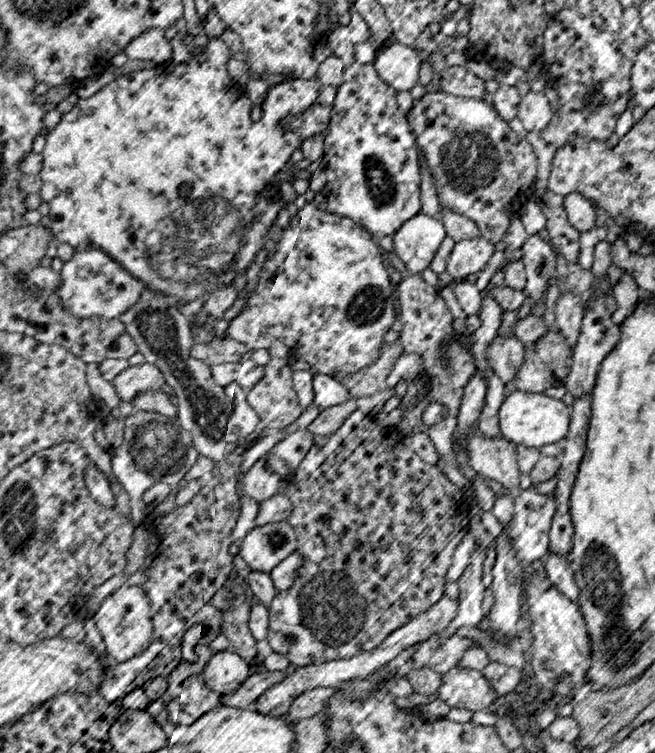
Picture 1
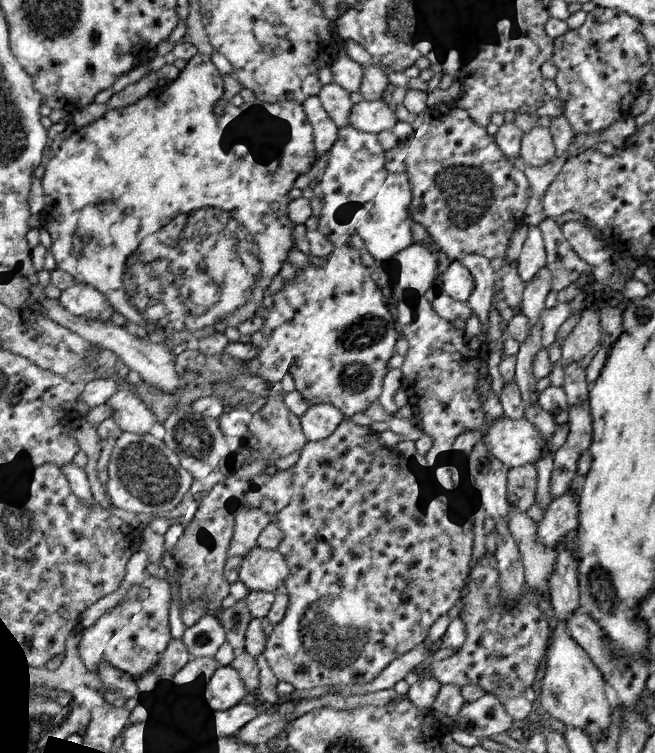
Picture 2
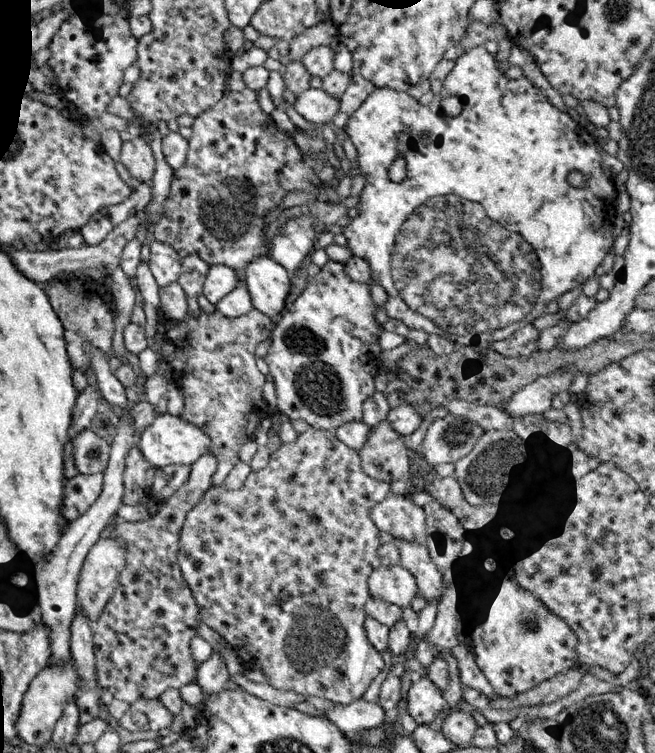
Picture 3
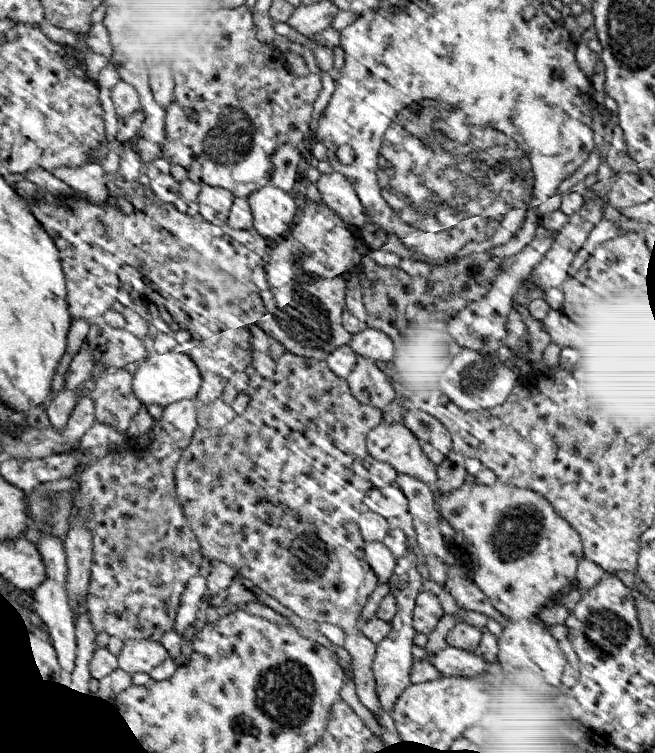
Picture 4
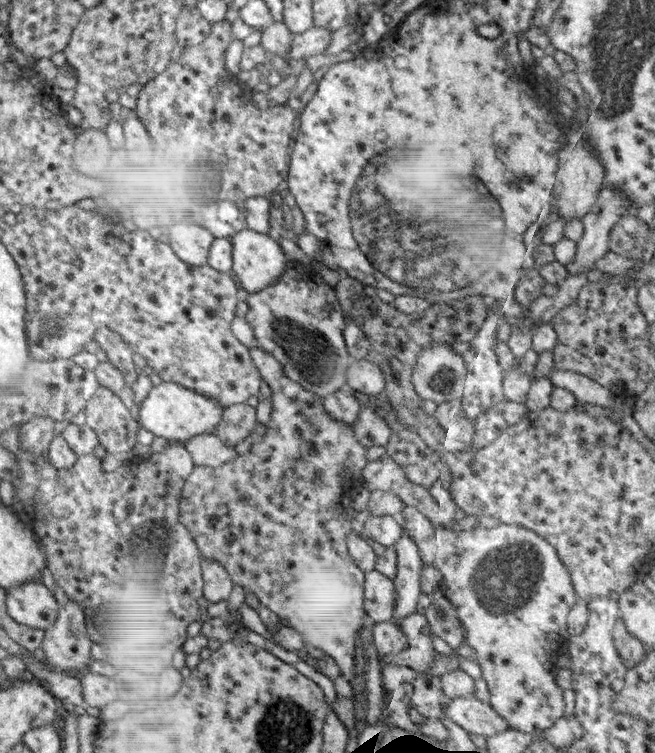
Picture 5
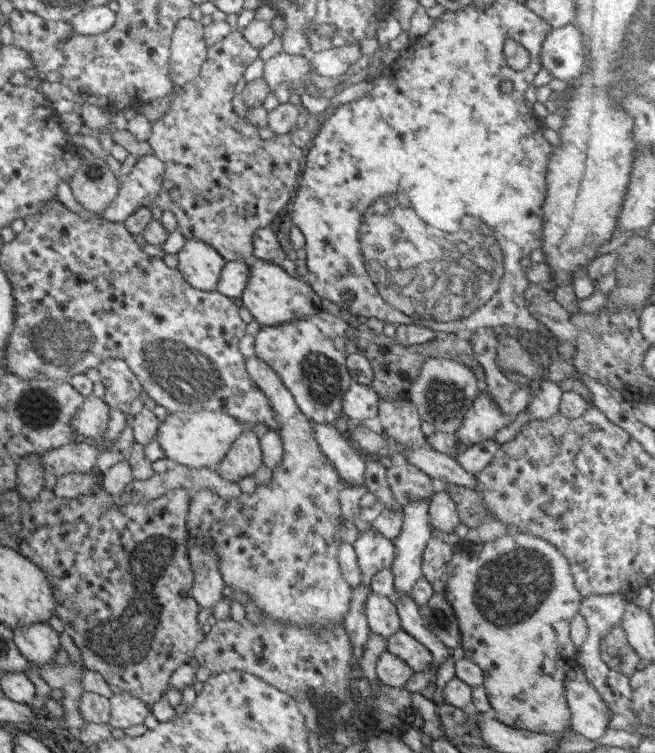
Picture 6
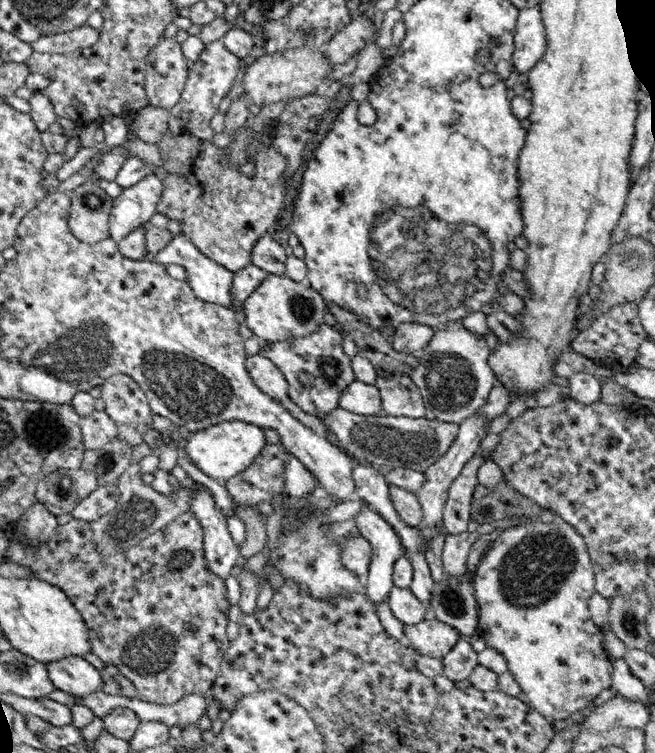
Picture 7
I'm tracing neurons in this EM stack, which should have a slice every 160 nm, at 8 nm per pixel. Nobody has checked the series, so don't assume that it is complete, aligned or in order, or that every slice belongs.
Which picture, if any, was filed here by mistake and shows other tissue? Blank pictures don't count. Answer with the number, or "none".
none

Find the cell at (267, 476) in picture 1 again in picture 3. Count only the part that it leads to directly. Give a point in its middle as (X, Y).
(413, 557)

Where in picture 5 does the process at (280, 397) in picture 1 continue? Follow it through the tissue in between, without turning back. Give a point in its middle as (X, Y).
(371, 431)

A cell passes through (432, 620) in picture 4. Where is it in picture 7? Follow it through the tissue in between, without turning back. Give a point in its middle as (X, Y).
(431, 638)

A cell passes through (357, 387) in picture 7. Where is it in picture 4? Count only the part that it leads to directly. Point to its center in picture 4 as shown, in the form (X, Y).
(369, 344)

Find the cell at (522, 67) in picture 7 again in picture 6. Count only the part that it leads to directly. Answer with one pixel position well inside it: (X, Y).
(561, 54)

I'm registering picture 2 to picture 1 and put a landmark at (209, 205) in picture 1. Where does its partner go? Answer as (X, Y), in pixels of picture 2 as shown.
(199, 232)

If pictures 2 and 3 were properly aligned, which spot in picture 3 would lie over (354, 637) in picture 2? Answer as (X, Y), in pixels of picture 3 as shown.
(298, 645)

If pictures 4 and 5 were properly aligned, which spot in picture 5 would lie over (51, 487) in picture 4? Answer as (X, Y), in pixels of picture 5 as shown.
(51, 515)

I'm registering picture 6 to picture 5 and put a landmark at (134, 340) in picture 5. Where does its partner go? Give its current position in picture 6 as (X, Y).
(137, 363)

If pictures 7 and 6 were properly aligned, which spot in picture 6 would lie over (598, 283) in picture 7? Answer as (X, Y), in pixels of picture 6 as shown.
(598, 300)

